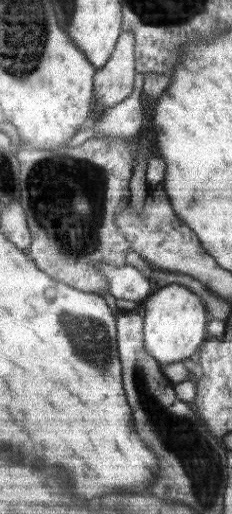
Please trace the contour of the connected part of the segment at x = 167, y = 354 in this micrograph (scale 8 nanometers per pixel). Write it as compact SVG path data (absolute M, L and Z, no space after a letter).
M182 283L161 288L146 300L147 342L153 356L163 364L176 363L194 357L208 341L211 314L204 299Z

